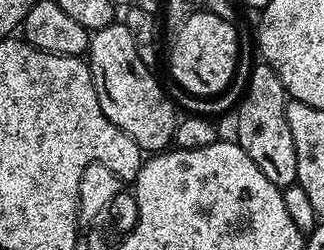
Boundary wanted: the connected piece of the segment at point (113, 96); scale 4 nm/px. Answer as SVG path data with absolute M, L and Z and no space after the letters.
M113 23L95 30L88 43L86 60L94 79L98 103L106 119L126 131L126 135L130 135L142 151L155 155L167 150L176 135L178 112L172 106L171 99L164 94L163 87L156 82L156 73L139 59L134 36L126 25Z

